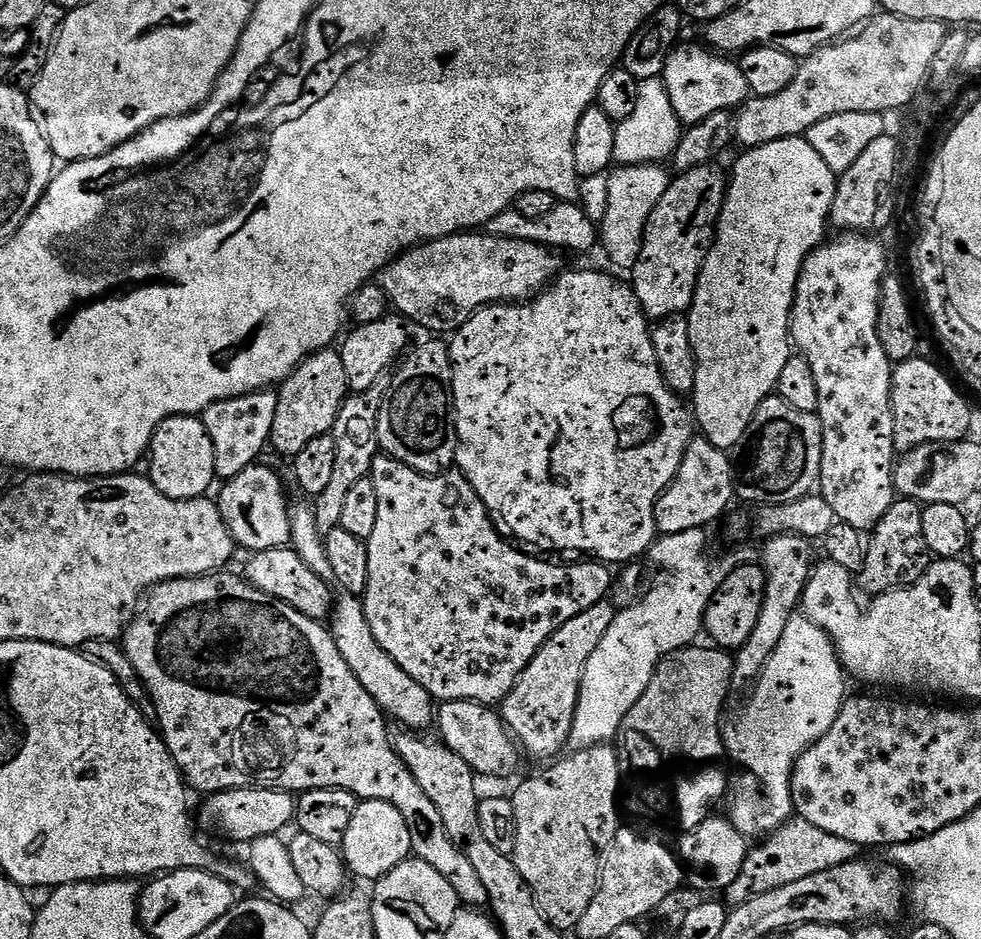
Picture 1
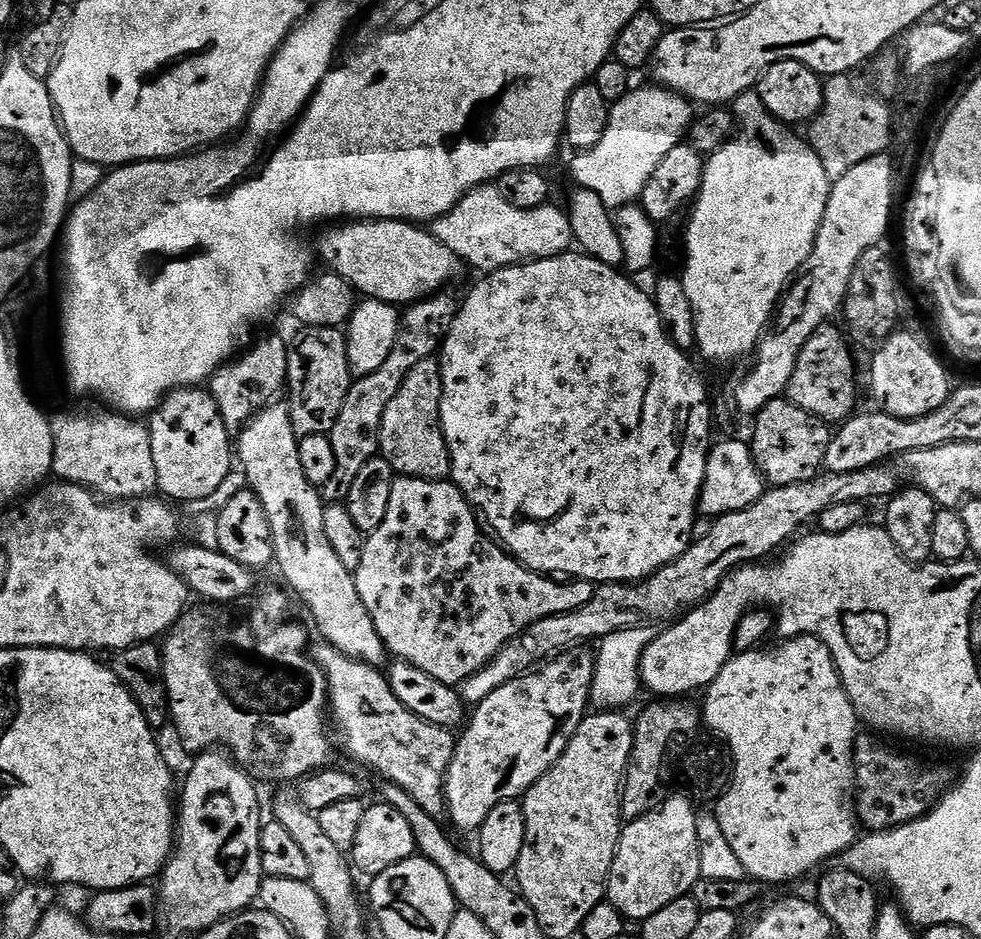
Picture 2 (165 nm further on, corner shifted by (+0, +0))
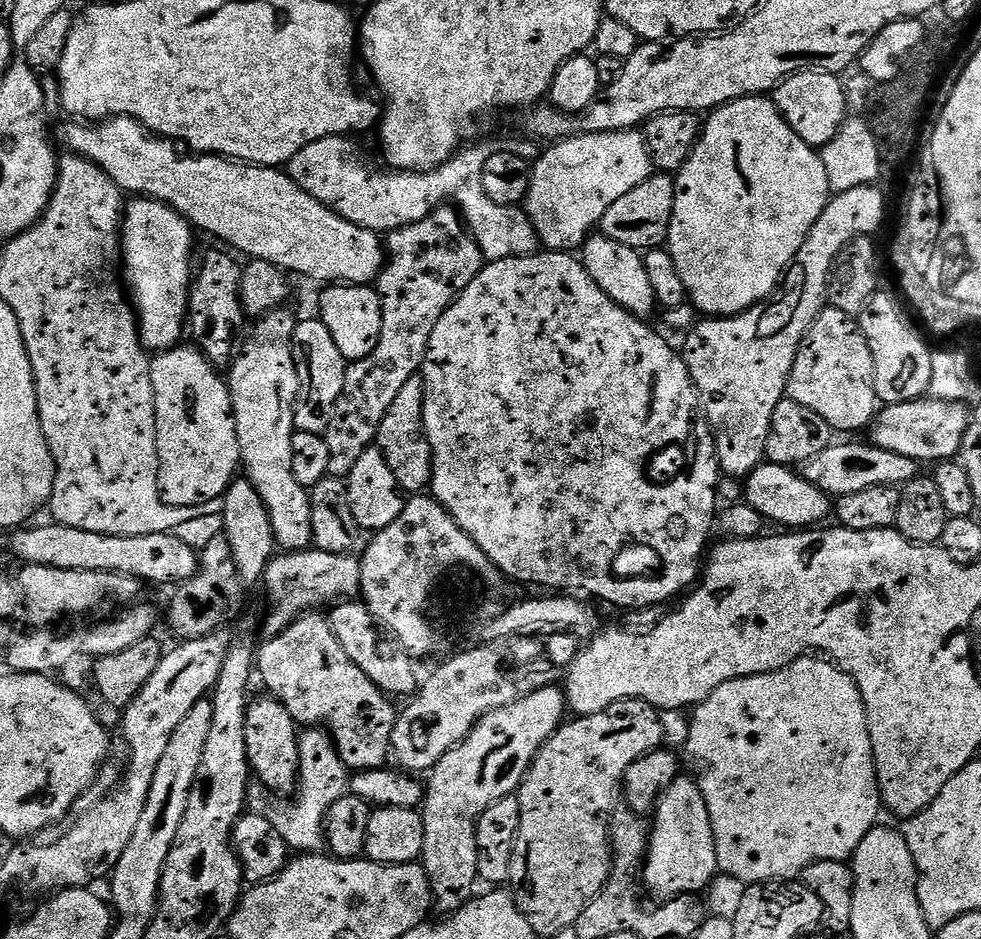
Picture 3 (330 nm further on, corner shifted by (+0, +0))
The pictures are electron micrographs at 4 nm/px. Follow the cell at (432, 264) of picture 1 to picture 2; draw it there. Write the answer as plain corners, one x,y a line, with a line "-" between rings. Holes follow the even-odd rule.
357,220
355,222
340,222
335,226
323,229
316,248
320,256
329,264
331,271
341,276
361,297
369,300
381,300
387,304
407,306
428,296
443,293
444,288
456,276
458,261
456,255
442,242
438,242
431,231
422,229
415,223
406,220

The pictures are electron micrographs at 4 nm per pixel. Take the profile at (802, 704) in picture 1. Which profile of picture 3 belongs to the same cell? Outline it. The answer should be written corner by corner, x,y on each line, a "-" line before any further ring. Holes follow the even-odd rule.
824,658
808,659
795,660
793,664
780,668
777,672
722,682
722,686
718,686
718,690
714,690
710,698
695,705
691,713
693,716
692,725
688,728
688,752
696,759
696,768
700,771
700,793
702,798
706,798
706,810
710,810
710,826
714,830
716,843
716,866
723,875
736,878
747,886
795,881
803,877
807,868
818,862
851,861
862,838
866,838
866,834
870,834
870,830
877,827
879,820
876,819
879,818
880,812
882,813
874,754
870,746
868,715
864,709
862,694
855,682
836,667
835,663

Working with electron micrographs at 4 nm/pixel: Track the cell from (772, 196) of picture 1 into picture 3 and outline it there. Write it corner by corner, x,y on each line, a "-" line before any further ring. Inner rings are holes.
744,96
741,100
732,100
728,104
723,104
721,108
715,109
707,119
702,124
700,141
694,145
686,162
674,176
676,181
674,214
670,222
666,247
674,258
674,266
678,266
682,286
686,286
688,300
692,307
705,317
723,318
739,316
748,308
767,301
777,291
785,271
792,267
798,250
802,250
802,242
806,242
814,222
818,222
818,214
822,214
822,210
828,205
830,193
826,182
826,166
822,166
822,158
818,155
817,149
802,142
802,138
798,138
798,134
790,130
790,126
782,118
782,114
771,99
764,96

